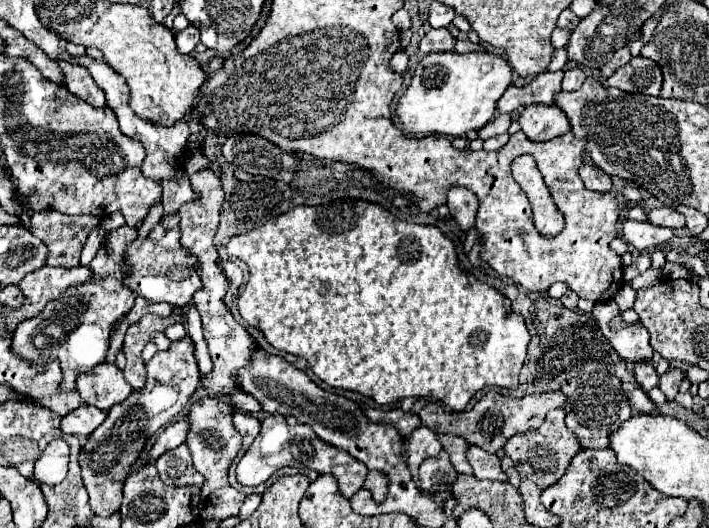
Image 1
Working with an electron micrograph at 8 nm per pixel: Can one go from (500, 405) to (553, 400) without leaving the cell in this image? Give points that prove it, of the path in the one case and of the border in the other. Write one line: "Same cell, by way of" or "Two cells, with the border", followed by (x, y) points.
Same cell, by way of (525, 411)

